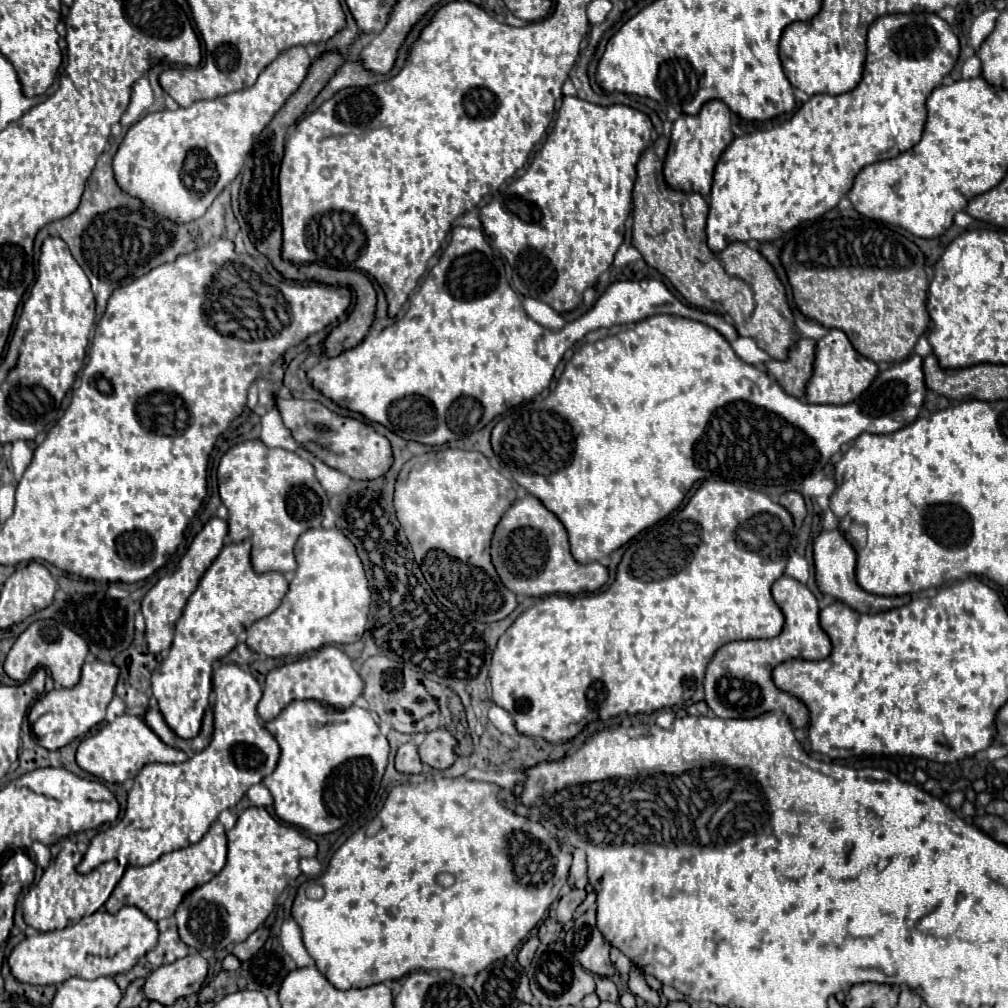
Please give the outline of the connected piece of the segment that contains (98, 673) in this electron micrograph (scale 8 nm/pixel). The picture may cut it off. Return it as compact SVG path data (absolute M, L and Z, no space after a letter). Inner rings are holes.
M96 660L92 664L82 666L80 682L74 688L58 688L48 694L44 694L30 710L28 720L32 726L32 732L40 746L46 750L58 750L66 744L70 744L74 738L84 736L92 726L100 724L106 716L106 706L114 698L114 688L118 682L118 666L106 664L102 660Z

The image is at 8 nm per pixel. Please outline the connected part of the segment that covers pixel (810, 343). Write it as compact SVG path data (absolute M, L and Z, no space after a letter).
M798 338L796 348L790 352L788 360L778 362L770 360L764 364L766 372L784 388L786 394L794 398L804 398L806 384L812 378L814 368L814 354L816 354L816 342L810 338Z

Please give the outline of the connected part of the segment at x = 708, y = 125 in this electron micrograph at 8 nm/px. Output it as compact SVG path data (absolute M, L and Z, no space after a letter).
M720 100L706 102L696 116L682 114L672 124L670 134L670 146L664 160L664 178L670 188L682 190L682 192L698 192L704 198L710 196L712 186L712 174L714 166L720 160L720 154L724 148L734 140L734 134L730 130L730 110Z

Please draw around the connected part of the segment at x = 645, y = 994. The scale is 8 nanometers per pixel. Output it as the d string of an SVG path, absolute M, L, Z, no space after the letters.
M634 966L634 968L630 970L630 974L628 974L628 988L630 988L630 992L632 992L634 996L640 996L640 998L646 1000L648 1004L658 1006L658 1002L660 1002L658 992L652 990L652 988L646 984L644 972L642 972L640 968L636 968L636 966Z

